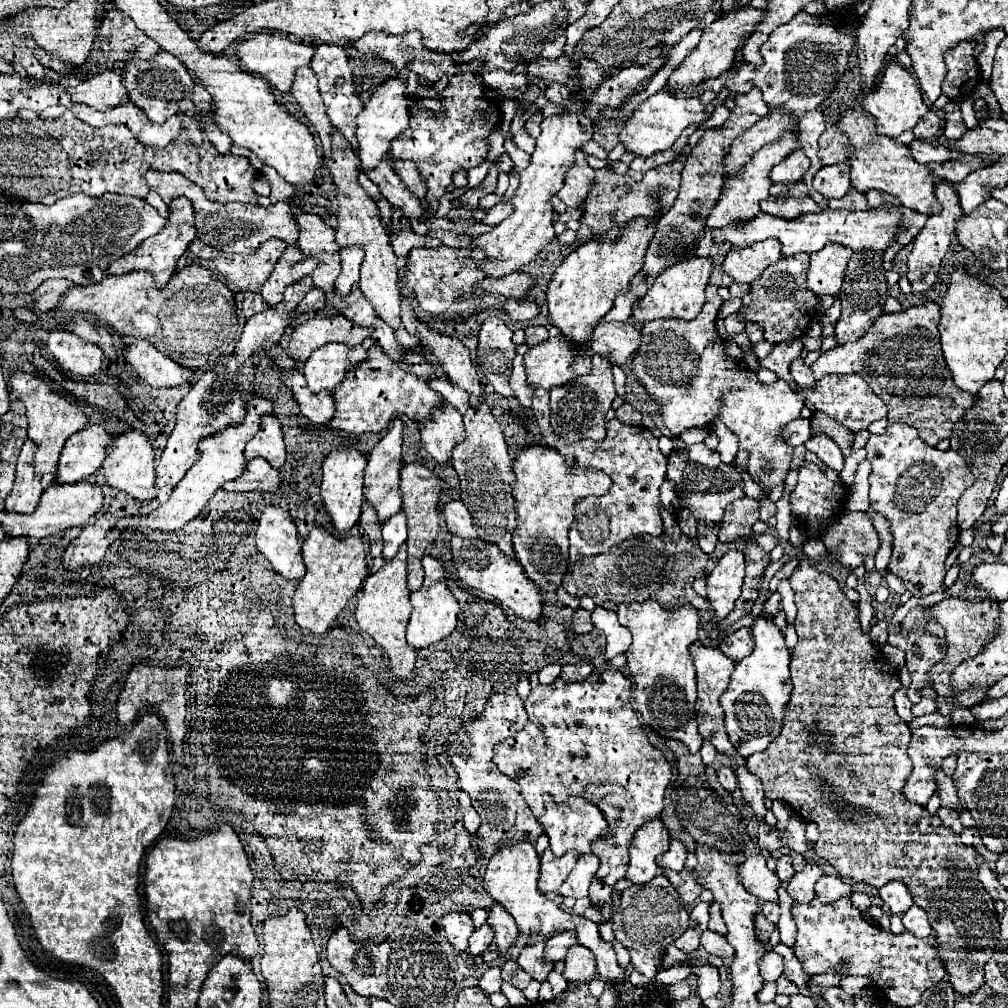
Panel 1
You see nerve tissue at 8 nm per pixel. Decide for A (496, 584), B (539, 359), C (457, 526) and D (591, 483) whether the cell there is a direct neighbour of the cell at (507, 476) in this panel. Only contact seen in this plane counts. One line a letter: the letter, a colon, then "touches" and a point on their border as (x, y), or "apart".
A: touches (497, 546)
B: apart
C: touches (471, 517)
D: touches (515, 509)

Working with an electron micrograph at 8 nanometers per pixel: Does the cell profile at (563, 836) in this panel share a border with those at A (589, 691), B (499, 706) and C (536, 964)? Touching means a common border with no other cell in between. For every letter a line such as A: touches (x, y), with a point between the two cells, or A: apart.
A: touches (599, 810)
B: touches (541, 825)
C: apart

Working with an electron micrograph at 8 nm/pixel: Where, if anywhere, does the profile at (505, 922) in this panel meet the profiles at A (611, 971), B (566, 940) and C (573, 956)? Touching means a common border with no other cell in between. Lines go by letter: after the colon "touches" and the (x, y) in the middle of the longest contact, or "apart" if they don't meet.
A: touches (509, 914)
B: apart
C: apart

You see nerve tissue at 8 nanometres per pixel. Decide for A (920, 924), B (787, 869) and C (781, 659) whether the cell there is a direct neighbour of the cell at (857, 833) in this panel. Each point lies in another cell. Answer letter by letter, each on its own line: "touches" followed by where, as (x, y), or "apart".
A: touches (926, 915)
B: apart
C: touches (784, 709)

